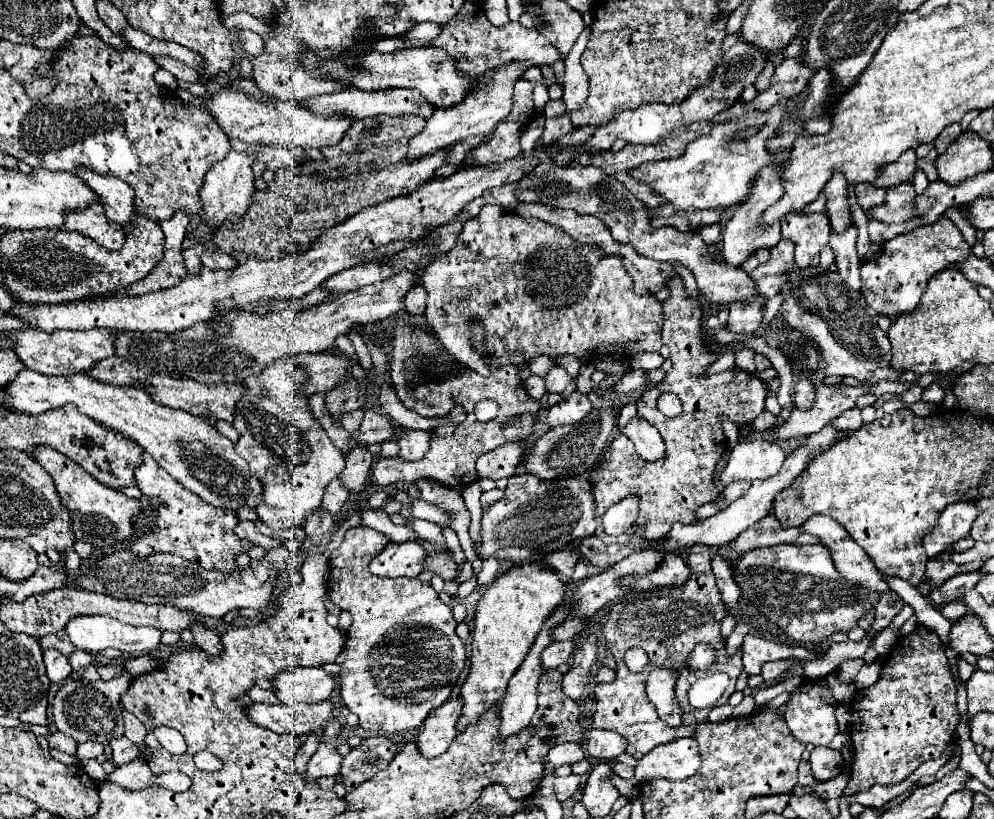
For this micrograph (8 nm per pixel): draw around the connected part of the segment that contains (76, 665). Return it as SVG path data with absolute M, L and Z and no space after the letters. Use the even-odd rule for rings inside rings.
M76 650L76 652L70 654L68 660L70 660L70 664L72 664L74 670L80 670L80 668L84 668L84 666L88 666L88 664L94 662L94 654L84 652L84 650Z

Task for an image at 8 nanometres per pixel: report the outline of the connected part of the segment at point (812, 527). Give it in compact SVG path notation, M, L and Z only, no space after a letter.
M812 516L808 518L808 522L804 522L804 526L800 526L800 530L816 536L820 544L830 550L838 572L848 582L858 582L864 588L882 594L890 590L888 584L876 572L872 558L850 538L844 526L840 526L834 518Z

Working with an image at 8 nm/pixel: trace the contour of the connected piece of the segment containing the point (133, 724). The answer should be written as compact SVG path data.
M124 712L124 726L126 726L126 736L140 748L140 752L142 752L140 758L148 760L148 752L150 752L150 750L146 750L146 744L144 744L144 738L146 738L148 730L138 722L136 716L132 716L132 714L128 714L128 712Z

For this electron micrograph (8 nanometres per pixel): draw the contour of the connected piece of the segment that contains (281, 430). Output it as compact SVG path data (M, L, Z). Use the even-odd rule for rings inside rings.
M280 358L270 366L266 366L266 370L260 372L258 376L244 380L248 394L244 394L236 402L236 410L234 410L232 426L240 432L240 438L236 442L236 452L248 462L252 476L258 478L262 484L262 502L260 506L256 506L256 512L258 518L264 524L268 524L272 530L282 530L292 524L302 524L304 516L312 514L320 506L328 482L332 482L344 470L344 456L340 456L340 450L332 444L326 430L308 410L308 396L302 392L302 384L306 380L308 374L300 362L294 362L292 358Z

